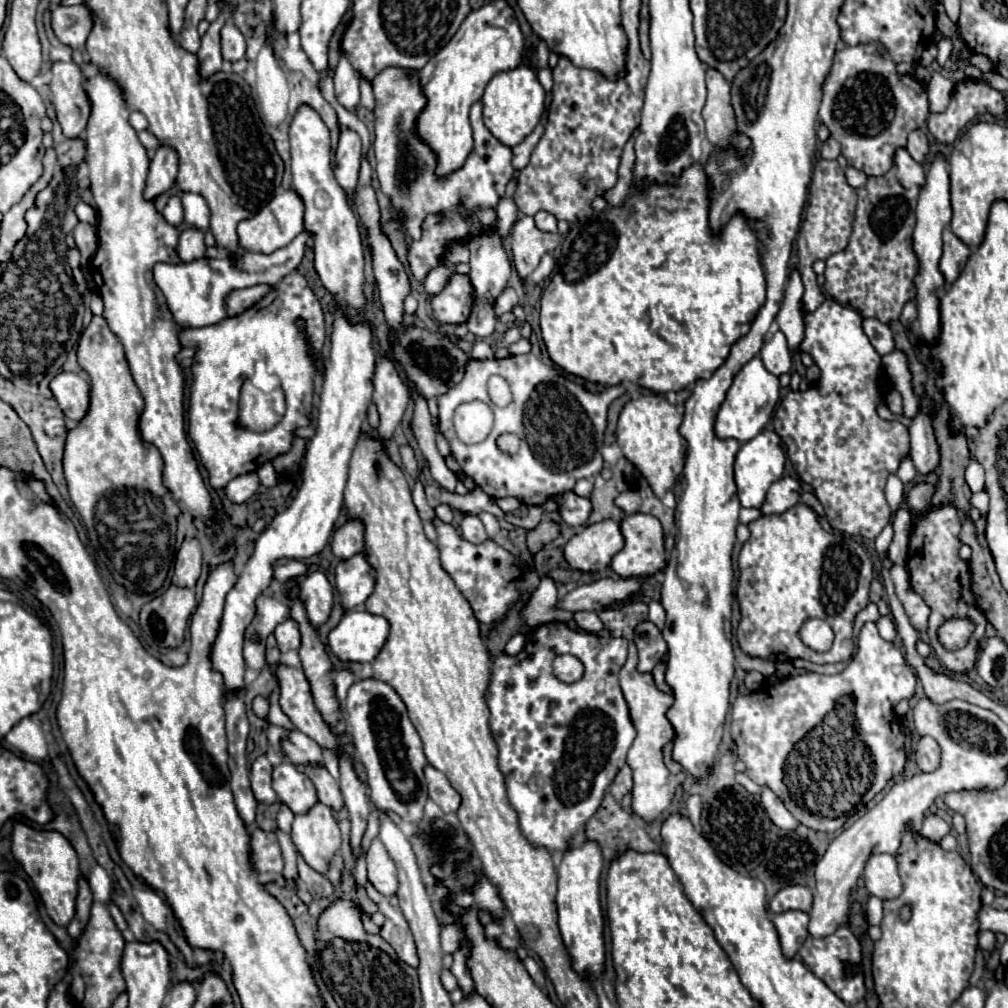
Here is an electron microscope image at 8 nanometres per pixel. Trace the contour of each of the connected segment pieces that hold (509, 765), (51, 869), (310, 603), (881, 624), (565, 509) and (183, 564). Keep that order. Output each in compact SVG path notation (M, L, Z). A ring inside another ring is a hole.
M548 623L526 635L526 645L516 657L502 653L492 663L486 703L490 709L490 731L498 745L498 767L506 779L508 799L518 813L522 835L532 847L544 847L550 855L562 855L574 845L590 817L598 811L616 773L626 763L626 753L636 737L618 685L618 673L626 657L628 643L624 639L604 639L586 631L574 631L566 623ZM562 653L570 653L584 663L584 679L574 685L566 685L552 675L552 661Z
M18 821L12 831L12 855L32 879L50 919L56 925L66 927L74 917L74 901L78 893L78 875L80 875L78 855L74 853L70 841L66 841L66 837L62 837L62 833L58 831L36 831Z
M312 571L304 577L300 585L300 599L314 625L322 625L328 619L334 605L334 591L322 571Z
M880 617L878 621L876 621L876 625L878 625L878 631L880 631L880 637L882 639L886 639L886 641L892 641L894 637L896 637L896 625L894 625L894 621L892 621L892 617Z
M564 491L562 495L556 495L556 505L558 505L558 513L562 517L562 521L570 527L580 527L586 523L592 505L588 497L580 497L574 491Z
M198 539L182 543L175 555L174 585L194 589L202 569L202 549Z

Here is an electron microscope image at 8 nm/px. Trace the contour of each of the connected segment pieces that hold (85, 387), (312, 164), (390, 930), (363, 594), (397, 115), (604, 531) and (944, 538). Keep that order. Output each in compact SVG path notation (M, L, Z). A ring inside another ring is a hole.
M62 371L50 383L54 399L68 419L82 421L90 407L90 385L78 373Z
M300 105L290 123L292 187L304 199L304 229L314 233L314 267L324 287L340 301L350 319L364 313L364 243L358 217L348 205L348 197L338 185L332 169L330 131L322 117L310 107Z
M370 883L366 885L366 891L368 891L368 897L378 905L378 911L386 917L386 923L384 927L380 929L380 937L386 939L396 955L408 963L410 967L418 969L418 953L416 953L416 945L414 945L414 937L410 933L410 927L406 925L406 919L402 917L402 911L400 909L394 909L388 899L384 895L380 895Z
M362 553L340 561L336 567L336 589L340 593L340 605L348 611L370 597L374 589L374 569L368 565Z
M386 67L372 79L376 105L374 115L374 157L376 175L382 193L388 197L392 209L400 215L402 233L406 239L418 241L422 237L422 223L428 215L458 213L460 207L474 215L482 209L496 209L498 201L504 197L506 185L514 175L512 149L502 145L482 121L482 103L474 103L470 111L470 123L474 129L474 149L466 163L446 177L436 175L438 157L416 133L418 113L426 107L426 95L422 93L418 71Z
M606 519L580 529L564 547L564 557L572 569L600 571L624 547L620 521Z
M928 483L914 485L912 491L906 495L910 511L914 511L918 515L918 523L914 525L912 535L910 535L910 549L908 549L908 565L906 565L906 569L910 573L912 589L932 609L930 627L928 627L928 637L932 641L932 649L936 651L940 661L948 667L948 671L952 671L952 673L966 673L966 671L970 671L974 667L976 647L978 647L980 639L984 637L984 629L986 629L988 621L982 615L982 611L976 609L974 595L970 591L970 567L968 567L966 561L962 561L958 557L958 549L960 549L960 541L958 541L960 519L956 515L956 509L950 507L950 505L940 507L940 509L926 509L926 505L928 505L932 495L934 495L934 487L928 485ZM948 619L966 619L966 621L970 621L974 625L972 637L968 639L966 647L948 651L938 641L938 629Z

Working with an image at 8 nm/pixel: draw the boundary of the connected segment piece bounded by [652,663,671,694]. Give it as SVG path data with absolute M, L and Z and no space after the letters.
M660 663L660 665L658 665L654 671L652 671L656 686L661 691L671 694L671 688L665 682L664 673L666 673L666 665L664 665L664 663Z

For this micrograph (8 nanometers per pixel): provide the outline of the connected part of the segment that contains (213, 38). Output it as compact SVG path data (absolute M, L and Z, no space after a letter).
M224 3L220 9L218 19L210 25L210 29L206 31L206 35L202 37L202 47L196 53L198 61L200 61L200 75L202 77L210 77L212 73L220 71L222 67L222 53L220 53L220 29L230 21L234 7Z

